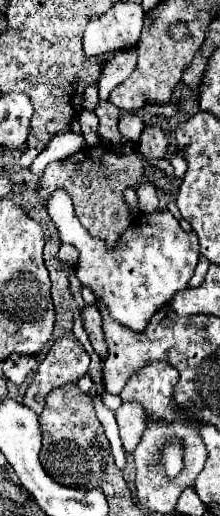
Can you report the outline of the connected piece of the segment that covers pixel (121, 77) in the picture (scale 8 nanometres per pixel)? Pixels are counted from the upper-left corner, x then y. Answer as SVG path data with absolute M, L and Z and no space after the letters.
M134 48L116 52L116 56L112 60L108 60L102 68L102 76L98 80L100 98L108 100L108 94L134 72L134 66L136 66L136 50Z

